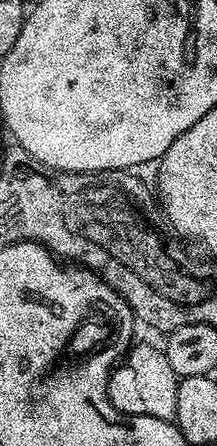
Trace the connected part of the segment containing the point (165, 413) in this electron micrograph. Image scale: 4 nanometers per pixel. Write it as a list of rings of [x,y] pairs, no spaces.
[[[137,344],[125,356],[125,365],[112,373],[109,381],[109,401],[123,416],[150,416],[166,422],[177,419],[175,406],[179,402],[179,378],[171,370],[164,351],[153,344]]]

